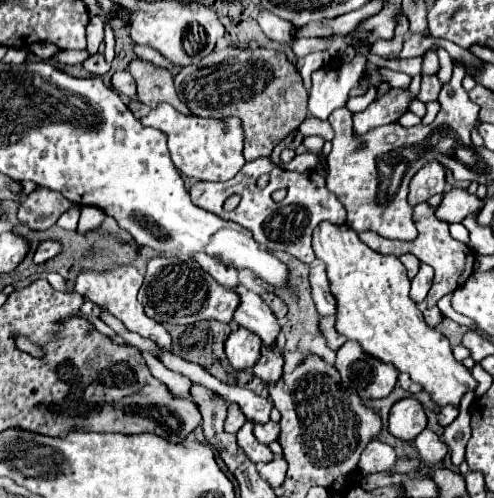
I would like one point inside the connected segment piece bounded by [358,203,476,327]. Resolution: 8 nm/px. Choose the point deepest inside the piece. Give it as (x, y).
(453, 261)

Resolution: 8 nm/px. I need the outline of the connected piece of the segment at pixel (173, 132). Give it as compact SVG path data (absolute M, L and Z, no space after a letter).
M160 103L156 109L152 109L148 115L140 117L140 123L152 129L162 131L168 137L168 149L172 163L176 169L190 177L200 181L228 181L232 179L240 167L246 163L242 155L242 129L240 121L236 117L228 119L204 119L196 115L182 115L174 107Z

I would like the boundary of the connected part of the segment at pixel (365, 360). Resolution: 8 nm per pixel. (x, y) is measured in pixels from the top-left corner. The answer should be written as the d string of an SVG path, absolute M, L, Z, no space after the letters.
M348 341L338 349L336 369L342 375L342 385L362 399L382 399L390 395L398 381L394 365L364 353L356 341Z

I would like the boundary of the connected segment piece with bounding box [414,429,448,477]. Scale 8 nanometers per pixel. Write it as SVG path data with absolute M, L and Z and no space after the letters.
M424 429L416 439L414 439L414 445L418 449L418 453L422 455L422 469L418 471L421 477L428 476L429 468L432 463L440 463L446 453L448 453L448 447L446 443L430 429Z

